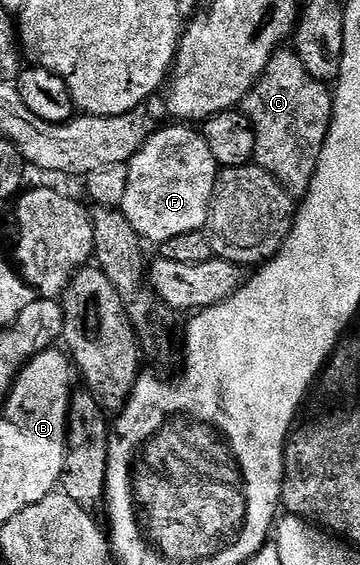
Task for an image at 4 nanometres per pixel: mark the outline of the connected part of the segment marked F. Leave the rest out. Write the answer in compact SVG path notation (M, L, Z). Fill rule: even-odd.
M182 123L174 124L176 125L172 127L166 127L158 132L156 132L155 130L149 136L147 141L144 142L142 148L138 149L136 153L134 153L129 158L126 195L123 197L123 203L121 205L124 213L126 213L128 218L130 218L132 223L136 226L136 230L138 231L140 236L142 236L145 240L149 241L150 239L158 243L161 242L161 244L172 241L180 234L201 232L209 224L212 192L214 190L215 184L217 183L217 178L220 174L220 167L216 162L216 159L213 156L213 153L204 135L199 130L194 131L193 129L195 128L193 126L185 125Z

